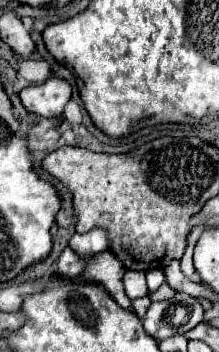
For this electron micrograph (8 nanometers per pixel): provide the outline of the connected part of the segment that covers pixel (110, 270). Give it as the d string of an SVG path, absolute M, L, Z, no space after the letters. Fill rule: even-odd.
M108 250L108 252L98 254L96 262L80 278L82 280L84 278L86 280L98 280L122 308L130 310L130 298L126 296L124 286L122 286L124 272L126 272L126 268L122 266L122 262Z

